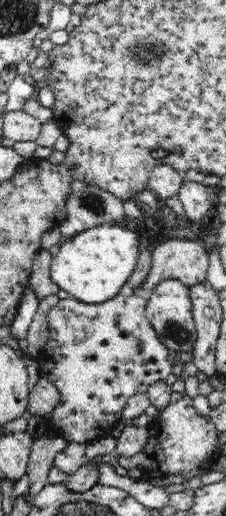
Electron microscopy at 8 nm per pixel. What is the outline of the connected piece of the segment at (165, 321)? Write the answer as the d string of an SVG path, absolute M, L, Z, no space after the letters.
M168 278L168 280L162 280L158 286L154 286L148 304L146 304L146 317L152 323L160 341L175 356L190 356L190 352L194 349L194 342L196 342L192 299L188 292L188 287L183 282L175 278Z

